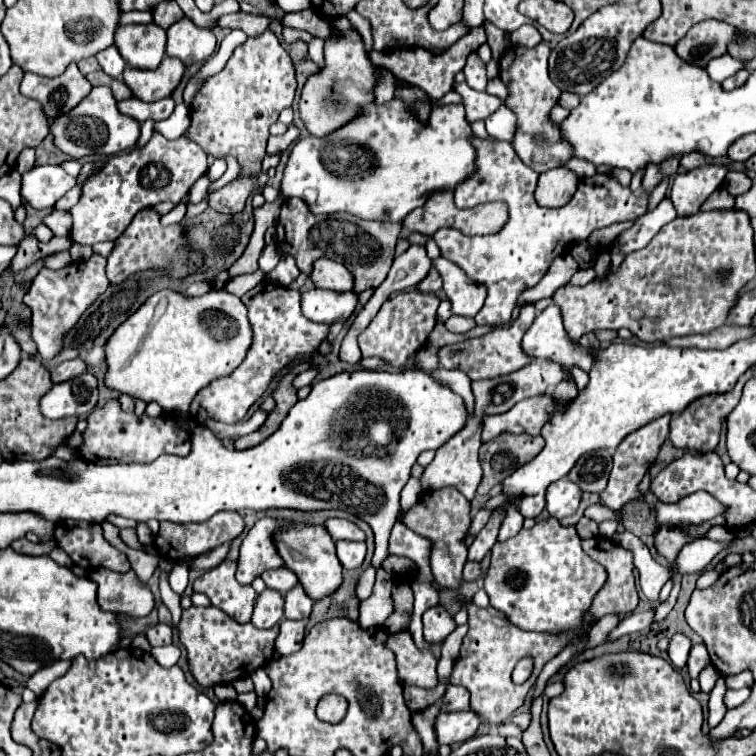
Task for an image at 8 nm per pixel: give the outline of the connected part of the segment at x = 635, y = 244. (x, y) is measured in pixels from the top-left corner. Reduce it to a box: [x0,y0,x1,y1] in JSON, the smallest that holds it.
[619,198,677,254]

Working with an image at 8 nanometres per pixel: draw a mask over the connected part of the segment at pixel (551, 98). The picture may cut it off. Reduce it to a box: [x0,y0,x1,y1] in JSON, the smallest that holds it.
[499,42,571,174]

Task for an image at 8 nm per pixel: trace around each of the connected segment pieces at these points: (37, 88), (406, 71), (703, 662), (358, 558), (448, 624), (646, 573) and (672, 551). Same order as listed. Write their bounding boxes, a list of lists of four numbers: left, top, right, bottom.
[[21,64,91,124],[367,28,485,100],[687,644,709,678],[335,542,365,570],[423,606,455,644],[613,532,673,602],[655,526,697,564]]

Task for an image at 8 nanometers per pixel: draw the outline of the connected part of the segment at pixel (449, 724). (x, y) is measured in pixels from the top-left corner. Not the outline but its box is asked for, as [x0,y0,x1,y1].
[435,710,479,744]

